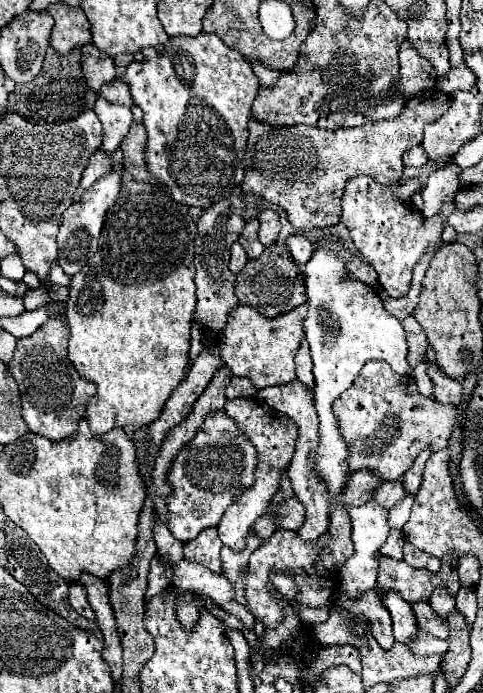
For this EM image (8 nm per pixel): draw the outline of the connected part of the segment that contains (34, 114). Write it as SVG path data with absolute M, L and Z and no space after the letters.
M48 48L42 72L34 80L30 80L30 84L16 86L16 90L8 96L6 112L16 112L26 120L34 120L34 124L62 124L80 116L86 110L92 110L98 94L94 94L94 90L86 84L86 78L82 76L80 56L82 52L76 48L66 54L58 54Z

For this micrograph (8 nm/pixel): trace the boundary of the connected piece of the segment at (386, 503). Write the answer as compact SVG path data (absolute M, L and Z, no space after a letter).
M384 482L382 486L378 486L378 492L374 492L372 500L376 504L382 504L386 510L390 510L398 500L402 500L406 496L402 482Z

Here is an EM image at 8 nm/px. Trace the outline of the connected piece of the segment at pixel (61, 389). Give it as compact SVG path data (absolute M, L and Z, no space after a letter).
M62 318L48 320L32 336L20 338L12 362L8 362L10 374L18 382L22 398L22 418L34 434L50 440L62 440L76 432L80 418L84 418L84 406L90 396L96 394L94 384L82 380L78 370L66 356L70 326Z

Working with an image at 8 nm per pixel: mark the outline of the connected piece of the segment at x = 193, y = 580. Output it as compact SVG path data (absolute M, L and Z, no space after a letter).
M180 560L174 566L172 586L178 590L190 590L190 592L210 596L220 608L234 614L248 630L254 630L256 624L254 616L236 600L232 584L222 574L214 574L212 570L196 562Z

